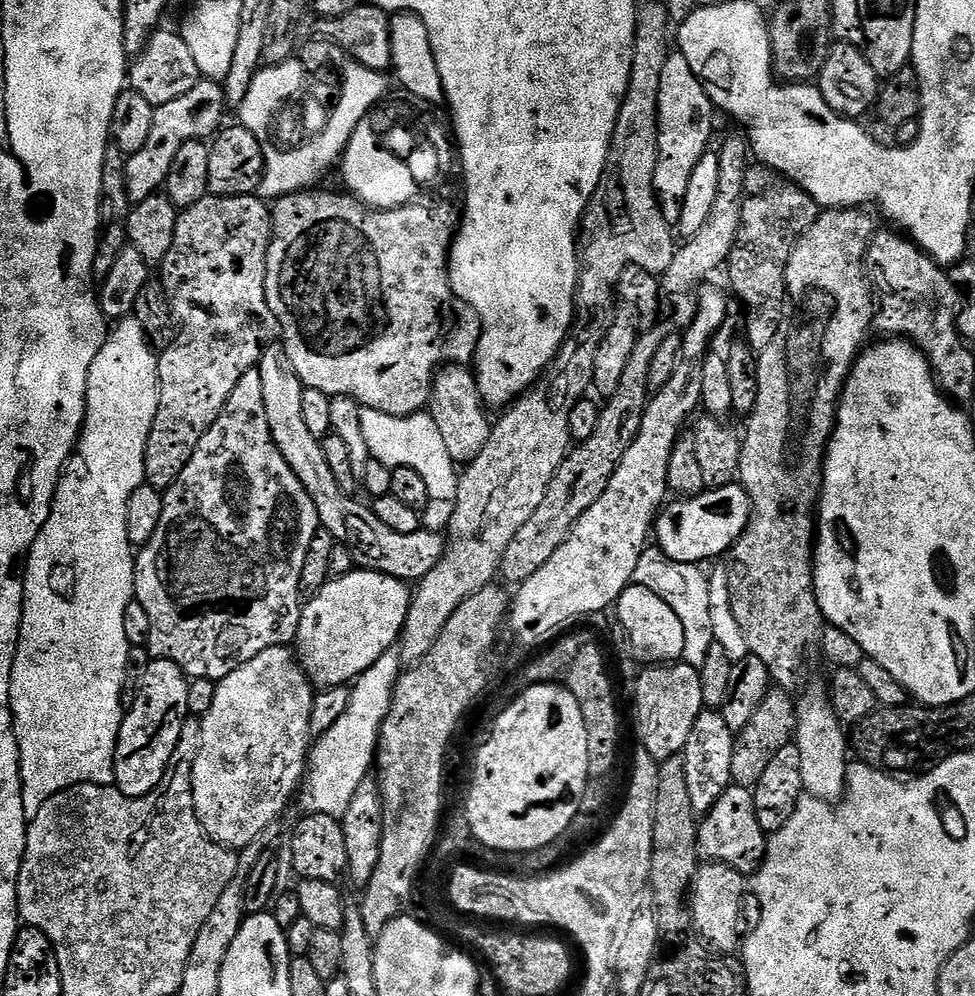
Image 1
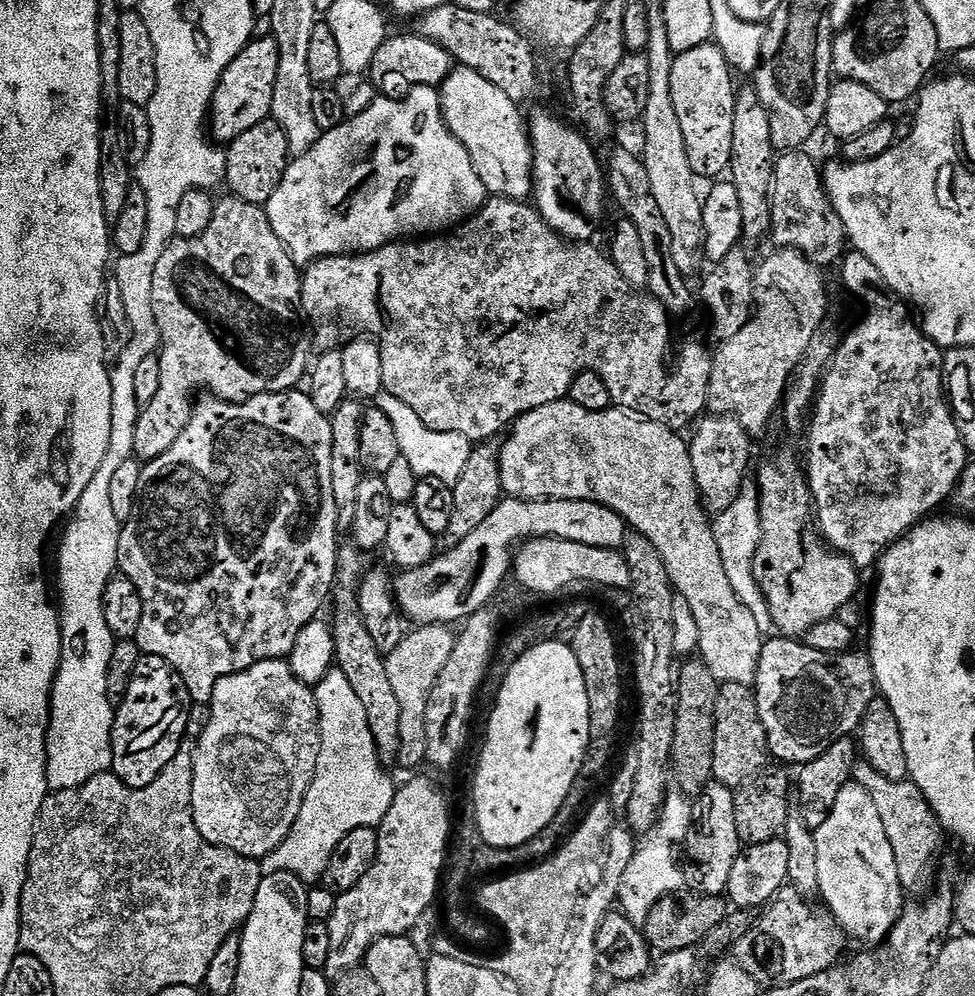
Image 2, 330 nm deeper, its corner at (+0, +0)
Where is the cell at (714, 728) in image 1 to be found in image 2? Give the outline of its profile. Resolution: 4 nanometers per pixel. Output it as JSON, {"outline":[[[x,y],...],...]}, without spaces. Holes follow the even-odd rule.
{"outline":[[[713,782],[700,793],[692,810],[692,829],[686,837],[686,849],[688,848],[688,856],[696,865],[692,868],[692,876],[690,872],[690,880],[706,896],[727,893],[730,870],[734,870],[734,862],[742,851],[738,822],[734,822],[735,801],[736,792],[733,789]]]}

